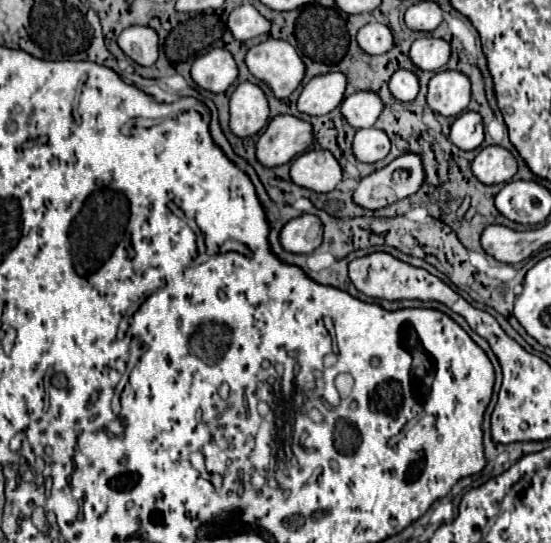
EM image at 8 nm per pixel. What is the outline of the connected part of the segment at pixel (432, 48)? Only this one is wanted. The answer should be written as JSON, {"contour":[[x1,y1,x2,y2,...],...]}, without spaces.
{"contour":[[423,36,413,42,409,56,421,70,439,70,447,64,451,56,451,46,443,38]]}

